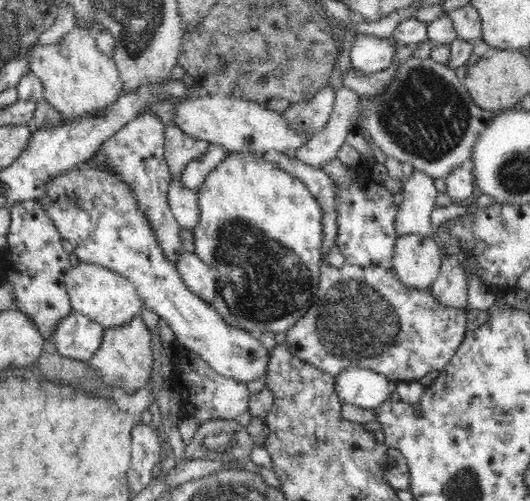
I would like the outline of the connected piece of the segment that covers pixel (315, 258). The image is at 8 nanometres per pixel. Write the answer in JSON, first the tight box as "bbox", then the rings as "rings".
{"bbox":[193,152,323,339],"rings":[[[233,152],[230,153],[221,164],[218,164],[207,174],[201,188],[197,190],[200,218],[197,226],[193,228],[194,244],[196,255],[209,266],[213,266],[219,272],[217,280],[217,297],[214,301],[214,308],[219,311],[221,318],[233,328],[243,328],[259,339],[263,332],[274,334],[288,332],[294,324],[313,306],[321,279],[321,246],[323,246],[323,210],[319,202],[311,195],[307,186],[295,176],[283,169],[276,167],[276,164],[265,160],[258,153]]]}

